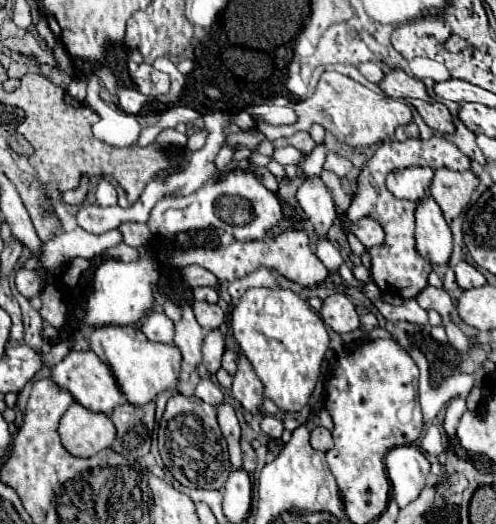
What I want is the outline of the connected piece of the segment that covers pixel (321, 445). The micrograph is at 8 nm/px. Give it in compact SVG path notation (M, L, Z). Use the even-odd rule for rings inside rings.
M317 426L311 430L311 446L315 450L327 452L327 450L331 450L331 444L333 444L333 438L331 438L331 432L327 428Z

